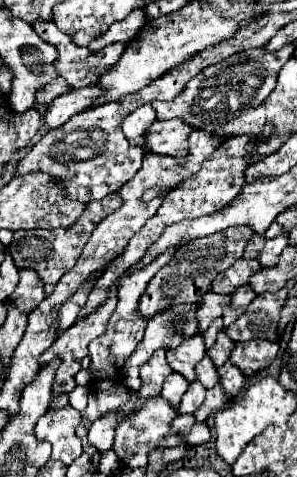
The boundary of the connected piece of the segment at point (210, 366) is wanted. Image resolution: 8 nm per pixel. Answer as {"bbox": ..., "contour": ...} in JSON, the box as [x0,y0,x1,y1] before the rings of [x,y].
{"bbox":[196,355,220,389],"contour":[[[206,355],[198,365],[196,365],[196,379],[206,387],[206,389],[210,389],[210,387],[214,387],[218,381],[220,381],[220,377],[218,377],[218,371],[216,371],[216,365],[212,363],[212,359]]]}

